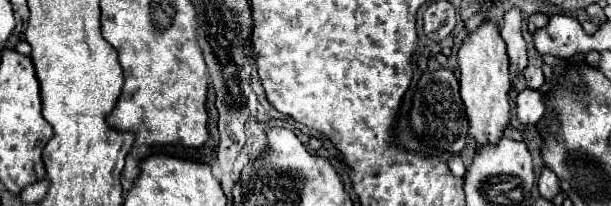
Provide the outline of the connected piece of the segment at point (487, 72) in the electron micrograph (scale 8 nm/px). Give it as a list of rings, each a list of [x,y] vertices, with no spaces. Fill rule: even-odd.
[[[483,21],[459,49],[459,81],[461,99],[465,103],[465,113],[469,121],[469,137],[475,139],[477,149],[485,145],[495,145],[503,137],[505,127],[511,119],[509,105],[509,59],[505,51],[505,41],[499,35],[499,27],[493,21]]]

